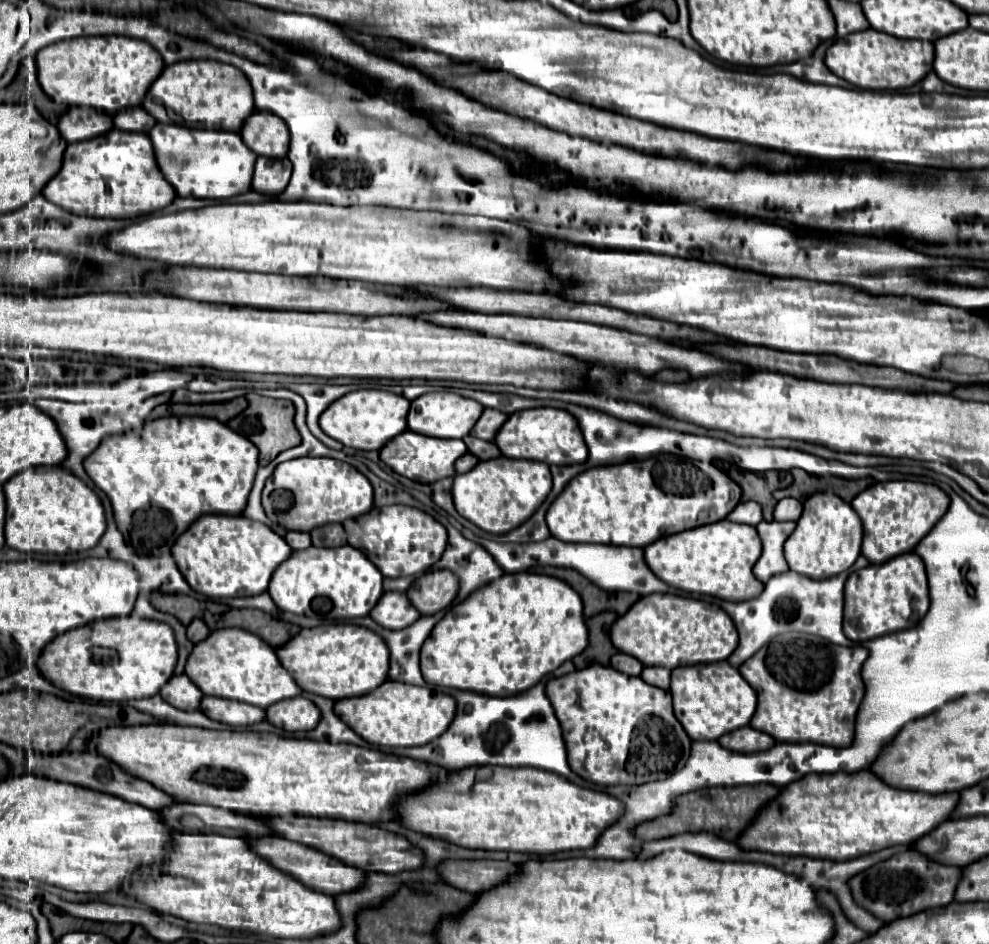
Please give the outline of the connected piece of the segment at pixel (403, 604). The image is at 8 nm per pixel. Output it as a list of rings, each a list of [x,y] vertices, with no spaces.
[[[384,592],[378,600],[378,606],[370,610],[370,618],[388,630],[402,630],[414,624],[420,614],[414,610],[404,592]]]

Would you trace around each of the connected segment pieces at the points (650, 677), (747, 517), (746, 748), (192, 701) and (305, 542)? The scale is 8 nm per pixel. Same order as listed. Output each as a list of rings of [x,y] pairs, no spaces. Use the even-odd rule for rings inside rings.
[[[652,666],[652,668],[644,668],[640,678],[652,686],[658,686],[662,690],[668,690],[670,688],[670,670],[668,668],[658,668],[658,666]]]
[[[740,502],[730,514],[728,514],[730,522],[740,522],[740,524],[750,524],[756,526],[762,520],[762,512],[760,506],[756,502]]]
[[[742,726],[742,730],[734,730],[730,734],[724,734],[718,742],[726,750],[748,754],[748,752],[768,750],[770,746],[774,746],[776,740],[770,738],[770,734],[762,734],[760,730],[754,730],[750,726]]]
[[[174,674],[174,678],[170,678],[170,682],[166,682],[166,686],[162,686],[160,696],[168,704],[172,704],[174,708],[180,708],[180,710],[198,710],[200,700],[202,700],[202,692],[186,674],[180,674],[180,676]]]
[[[296,530],[286,534],[286,542],[290,544],[292,550],[304,550],[304,548],[312,546],[310,544],[310,534],[308,532],[296,532]]]

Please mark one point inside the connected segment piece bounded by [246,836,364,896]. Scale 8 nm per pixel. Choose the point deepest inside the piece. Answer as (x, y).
(319, 871)

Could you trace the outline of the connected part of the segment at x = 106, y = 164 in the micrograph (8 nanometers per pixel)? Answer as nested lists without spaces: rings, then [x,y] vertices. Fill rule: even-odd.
[[[110,130],[98,138],[92,138],[90,142],[68,144],[62,170],[44,186],[42,194],[46,200],[62,206],[64,210],[94,218],[138,218],[166,208],[176,198],[176,190],[166,182],[166,178],[162,178],[162,172],[154,162],[149,135],[124,130]]]

